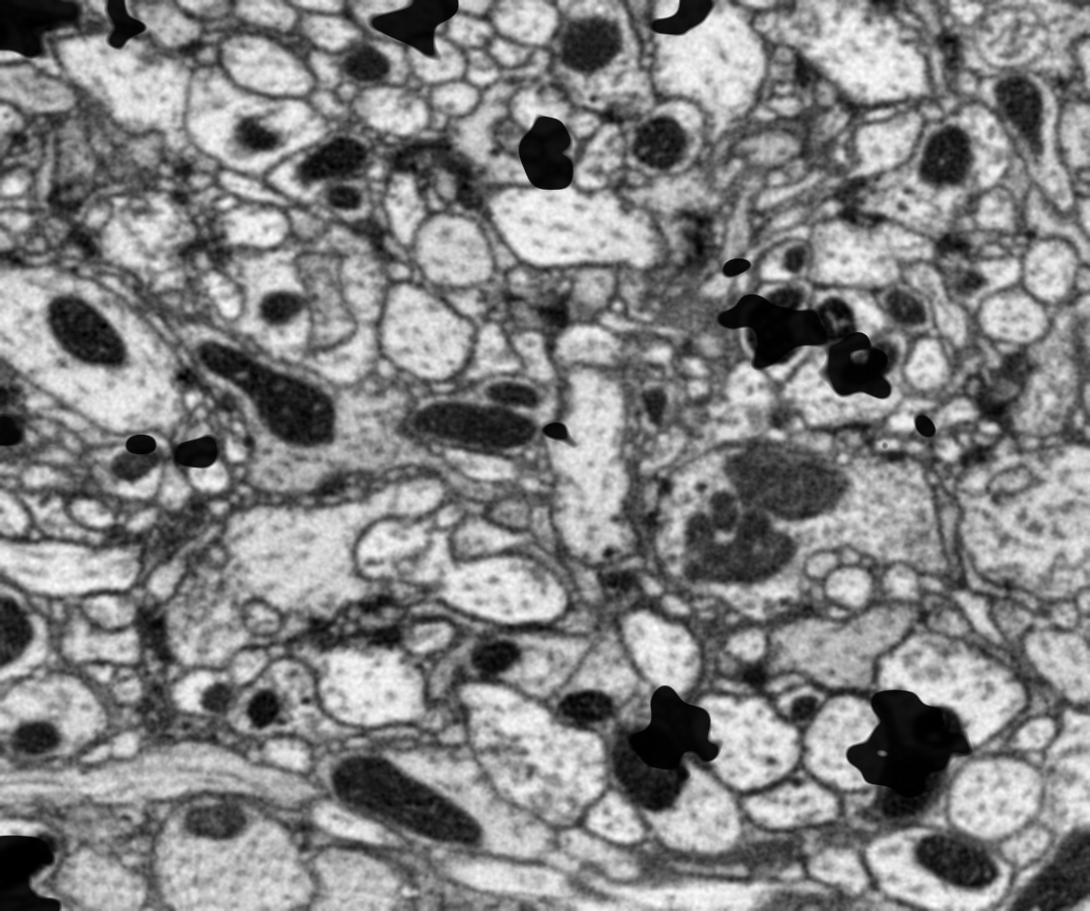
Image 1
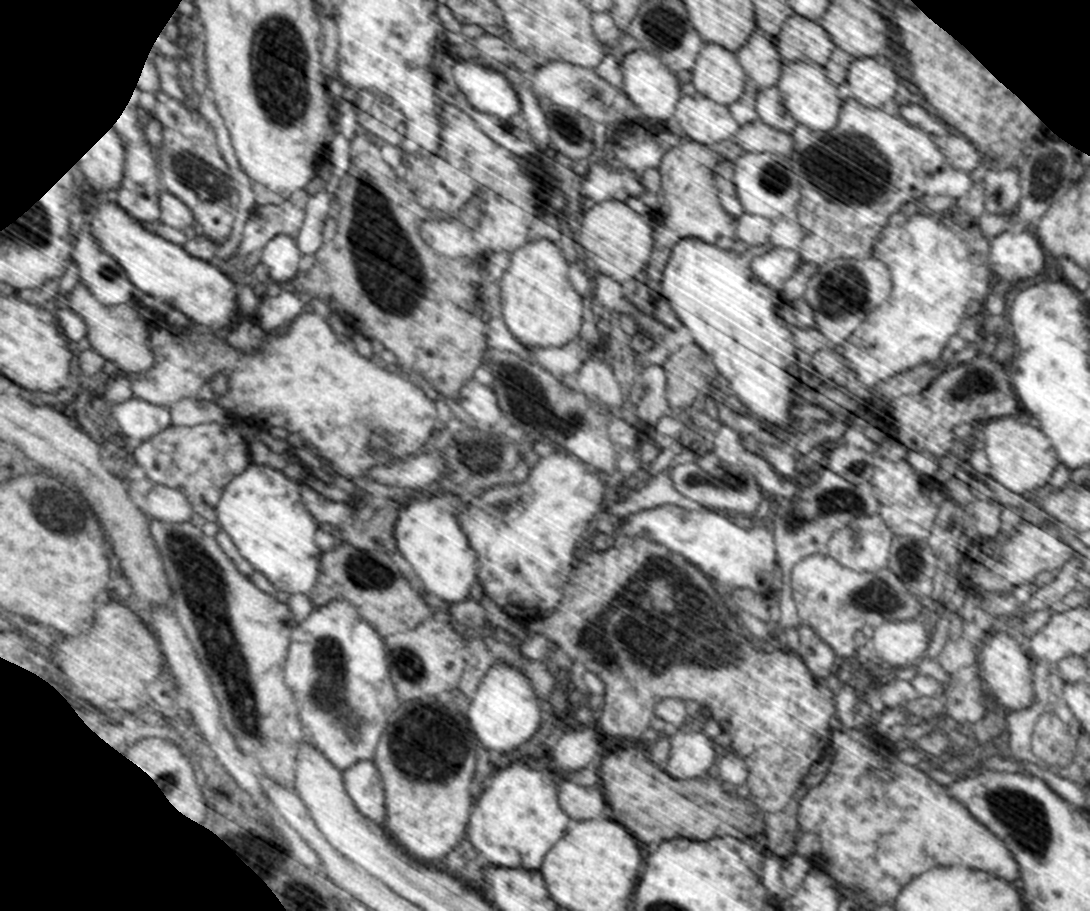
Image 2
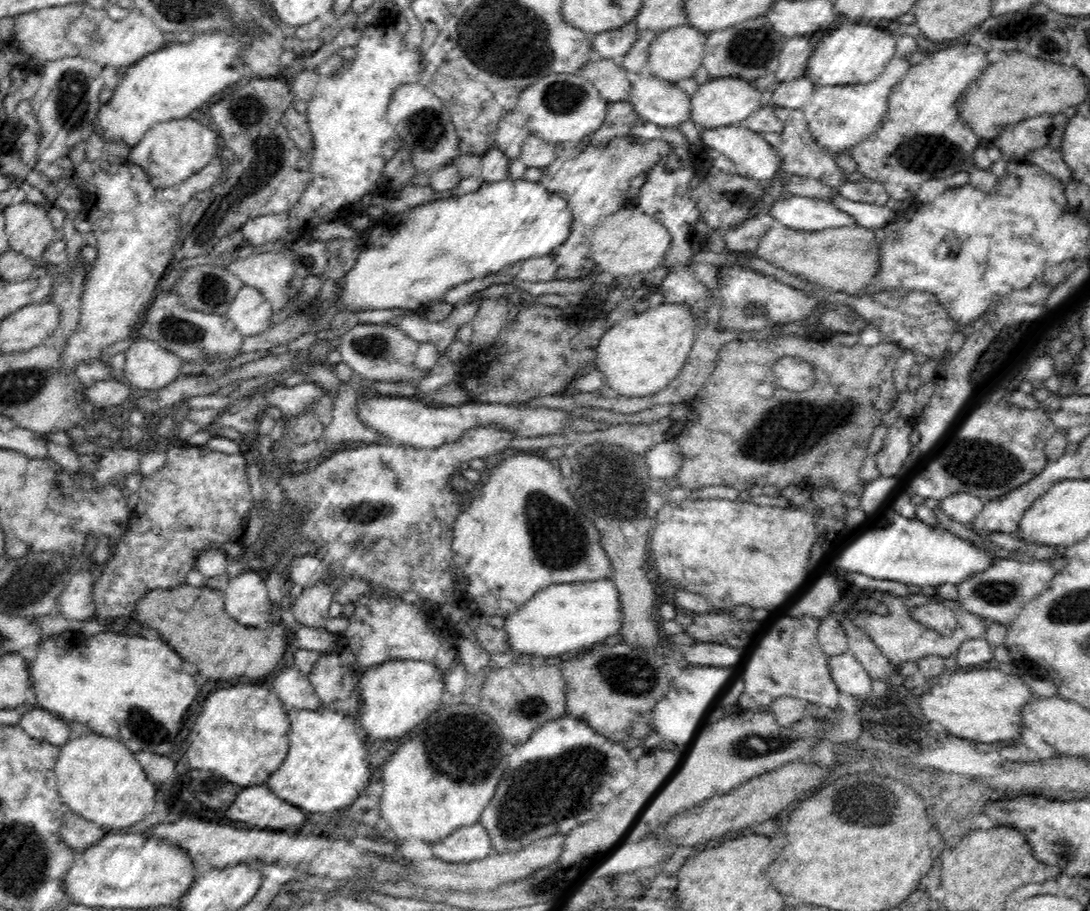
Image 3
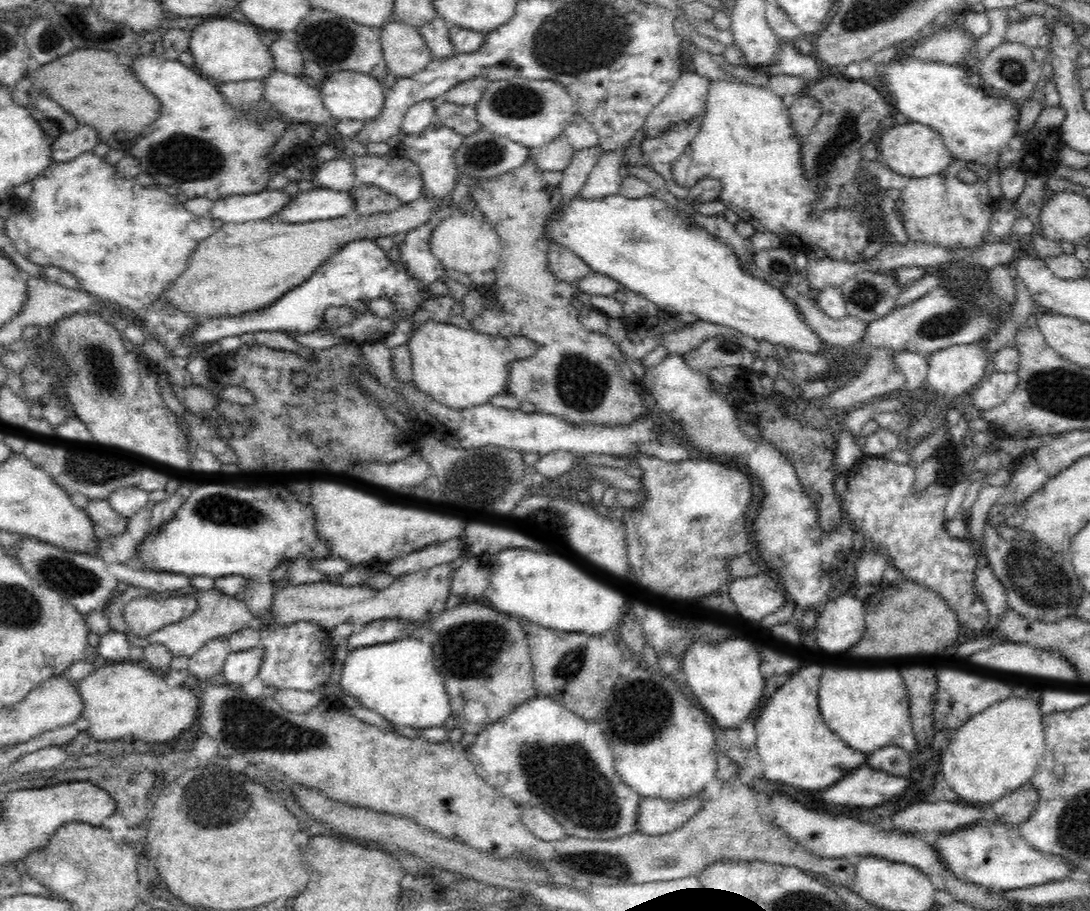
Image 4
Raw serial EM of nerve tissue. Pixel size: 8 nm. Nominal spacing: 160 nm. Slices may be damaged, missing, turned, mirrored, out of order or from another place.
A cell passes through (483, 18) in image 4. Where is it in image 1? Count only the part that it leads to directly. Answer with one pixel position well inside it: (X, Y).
(528, 19)

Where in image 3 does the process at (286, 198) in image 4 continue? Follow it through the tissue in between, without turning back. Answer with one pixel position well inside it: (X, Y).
(866, 215)

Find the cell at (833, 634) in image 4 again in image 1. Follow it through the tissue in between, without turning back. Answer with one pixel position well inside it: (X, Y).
(851, 587)

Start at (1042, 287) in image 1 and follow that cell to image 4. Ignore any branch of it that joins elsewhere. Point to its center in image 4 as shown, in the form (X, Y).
(1065, 216)

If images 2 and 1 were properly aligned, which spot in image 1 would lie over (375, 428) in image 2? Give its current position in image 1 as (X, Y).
(398, 546)

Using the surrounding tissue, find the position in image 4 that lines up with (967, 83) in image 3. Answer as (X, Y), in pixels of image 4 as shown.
(128, 84)

